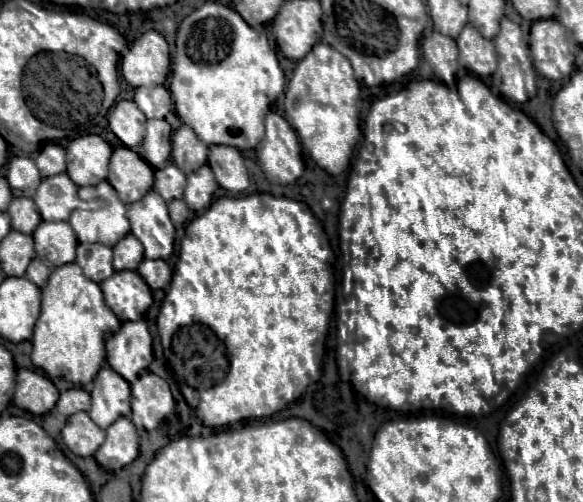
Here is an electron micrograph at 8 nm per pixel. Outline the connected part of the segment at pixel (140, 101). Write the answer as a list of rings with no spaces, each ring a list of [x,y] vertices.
[[[165,83],[135,89],[134,102],[146,116],[146,131],[149,119],[164,119],[172,110],[171,95]]]

